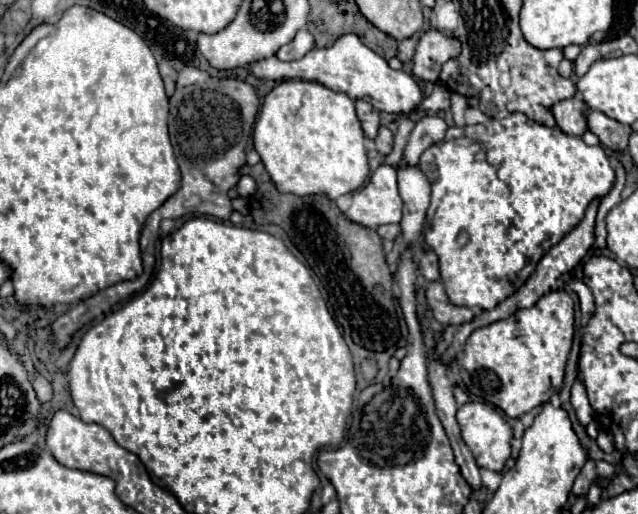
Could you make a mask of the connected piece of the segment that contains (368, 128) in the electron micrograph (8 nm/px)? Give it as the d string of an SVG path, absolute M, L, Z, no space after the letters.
M358 99L356 101L356 113L358 113L358 119L362 123L362 129L366 133L366 137L374 139L378 135L378 127L380 127L380 117L378 117L378 111L368 105L368 101L362 101Z

